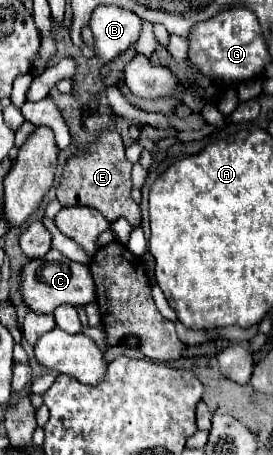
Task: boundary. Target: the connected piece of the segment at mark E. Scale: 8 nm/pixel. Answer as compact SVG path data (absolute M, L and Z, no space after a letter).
M104 133L88 151L76 151L62 173L58 185L58 201L62 207L90 207L100 211L110 223L126 217L132 225L140 221L140 207L130 197L132 163L126 161L124 145L118 133Z

